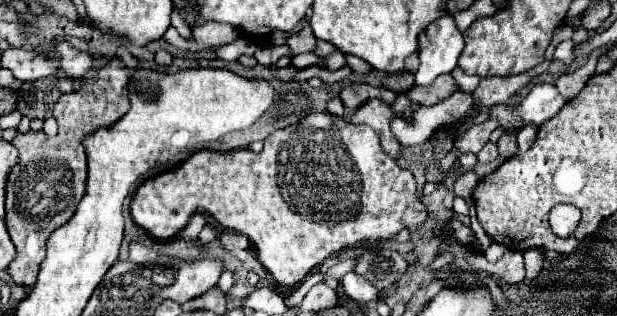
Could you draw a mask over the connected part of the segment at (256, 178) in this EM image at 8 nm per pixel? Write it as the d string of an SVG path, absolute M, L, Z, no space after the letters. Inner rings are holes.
M328 111L310 113L300 123L274 131L264 139L260 153L250 149L228 153L196 151L176 169L148 179L134 195L130 209L136 225L160 241L176 237L178 231L186 227L192 213L202 211L212 215L218 225L242 233L254 243L258 261L274 283L284 289L300 285L314 267L338 255L342 249L386 241L400 229L422 225L428 215L426 207L416 197L414 175L398 167L382 149L374 129L368 125L352 125L344 117L330 115Z

